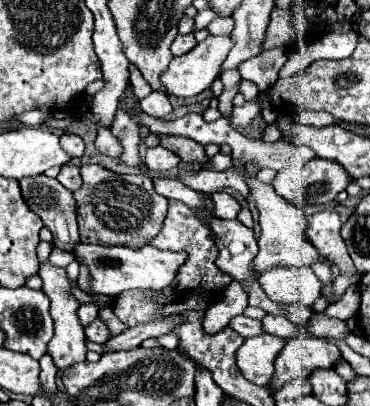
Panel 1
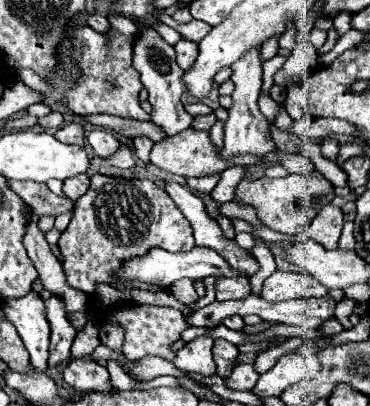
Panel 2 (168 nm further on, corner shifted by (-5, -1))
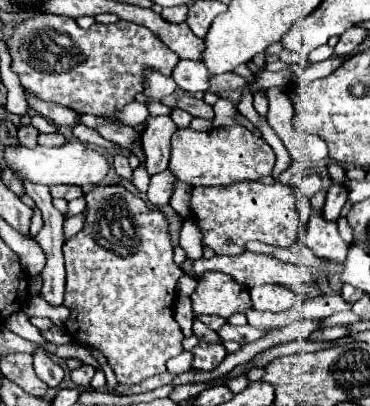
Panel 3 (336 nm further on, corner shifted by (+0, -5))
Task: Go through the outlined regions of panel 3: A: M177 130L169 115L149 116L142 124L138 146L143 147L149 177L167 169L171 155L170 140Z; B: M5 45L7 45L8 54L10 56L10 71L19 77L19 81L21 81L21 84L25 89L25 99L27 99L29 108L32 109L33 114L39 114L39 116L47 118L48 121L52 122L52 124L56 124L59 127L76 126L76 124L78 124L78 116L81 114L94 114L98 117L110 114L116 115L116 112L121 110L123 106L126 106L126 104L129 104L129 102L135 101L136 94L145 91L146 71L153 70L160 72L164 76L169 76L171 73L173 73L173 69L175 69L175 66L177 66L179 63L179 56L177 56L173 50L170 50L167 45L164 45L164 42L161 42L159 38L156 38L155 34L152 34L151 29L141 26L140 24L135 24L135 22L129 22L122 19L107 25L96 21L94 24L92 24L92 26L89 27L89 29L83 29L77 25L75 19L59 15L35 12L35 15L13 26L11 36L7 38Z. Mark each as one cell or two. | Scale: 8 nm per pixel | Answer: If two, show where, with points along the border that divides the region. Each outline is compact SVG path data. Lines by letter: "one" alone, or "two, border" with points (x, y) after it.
A: one
B: two, border (25, 89), (28, 89), (43, 100), (53, 101), (65, 107), (70, 107), (79, 115)

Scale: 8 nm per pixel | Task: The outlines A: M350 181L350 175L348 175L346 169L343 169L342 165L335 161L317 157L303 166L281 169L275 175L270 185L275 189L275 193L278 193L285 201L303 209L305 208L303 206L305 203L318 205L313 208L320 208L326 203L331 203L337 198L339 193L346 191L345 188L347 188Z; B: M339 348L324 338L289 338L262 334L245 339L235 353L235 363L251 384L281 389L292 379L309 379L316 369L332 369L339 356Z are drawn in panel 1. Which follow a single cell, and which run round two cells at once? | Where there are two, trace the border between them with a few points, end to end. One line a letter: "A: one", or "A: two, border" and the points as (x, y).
A: one
B: two, border (286, 340), (274, 359), (273, 372), (268, 380), (268, 385)

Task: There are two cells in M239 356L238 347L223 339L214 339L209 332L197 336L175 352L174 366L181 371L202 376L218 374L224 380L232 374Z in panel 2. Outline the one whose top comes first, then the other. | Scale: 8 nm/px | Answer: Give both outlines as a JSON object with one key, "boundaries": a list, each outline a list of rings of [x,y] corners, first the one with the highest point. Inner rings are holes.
{"boundaries":[[[[209,332],[197,336],[175,352],[174,366],[181,371],[195,372],[205,377],[217,374],[212,354],[214,342],[215,339]]],[[[215,339],[212,354],[218,376],[224,378],[224,380],[228,379],[237,363],[238,347],[226,340]]]]}

